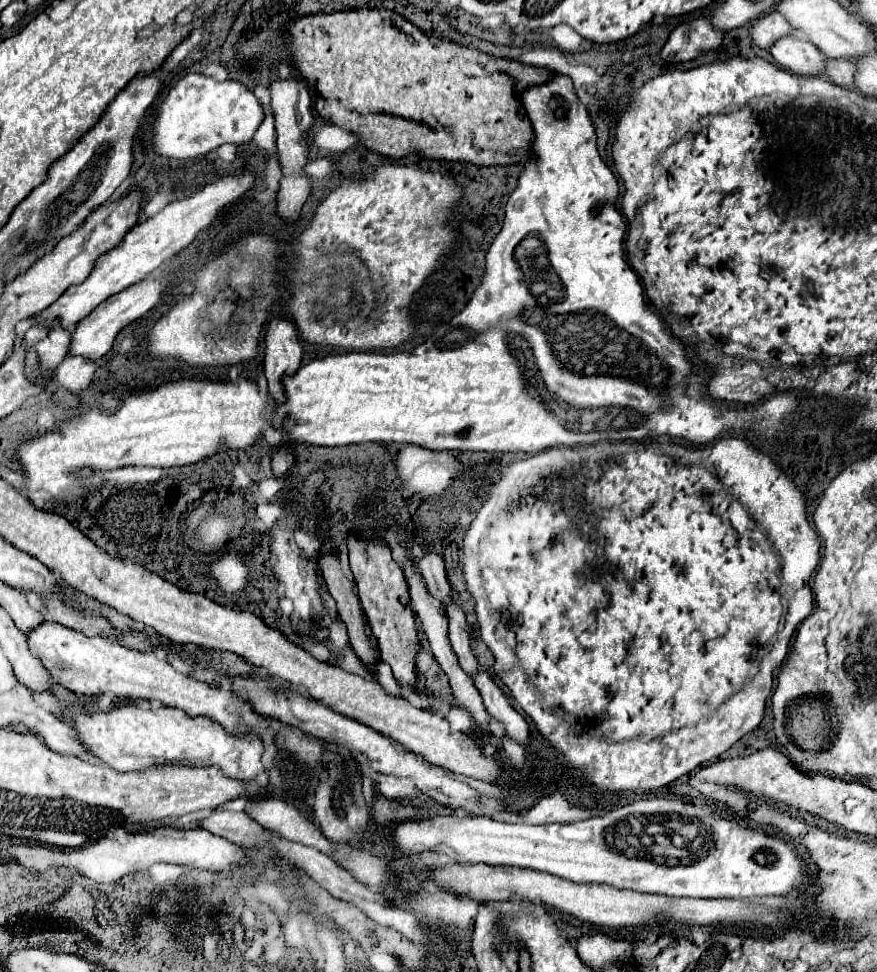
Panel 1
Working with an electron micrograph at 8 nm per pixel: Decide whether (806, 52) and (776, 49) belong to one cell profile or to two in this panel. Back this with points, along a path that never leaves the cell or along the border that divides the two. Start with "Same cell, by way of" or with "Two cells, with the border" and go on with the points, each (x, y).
Same cell, by way of (807, 47)

